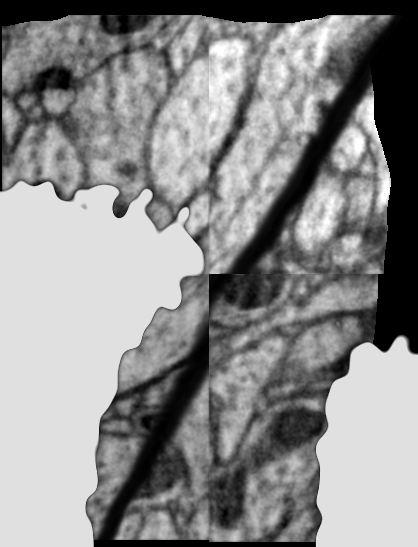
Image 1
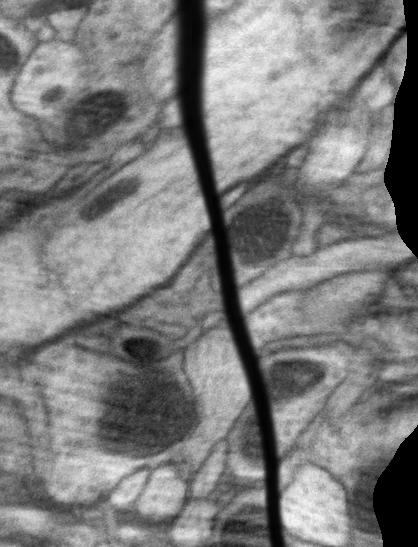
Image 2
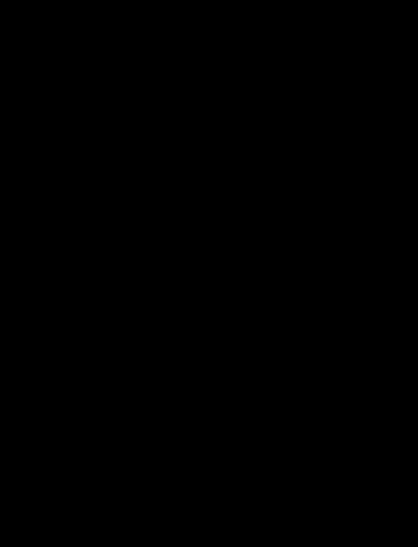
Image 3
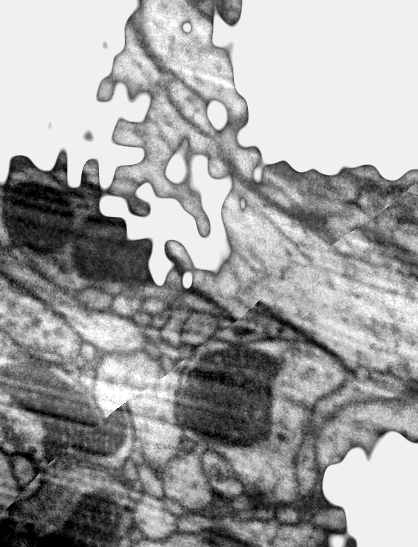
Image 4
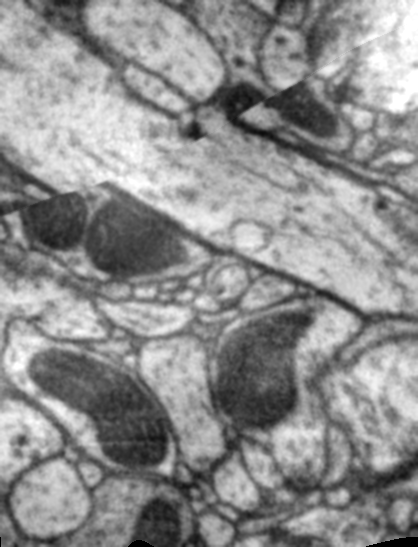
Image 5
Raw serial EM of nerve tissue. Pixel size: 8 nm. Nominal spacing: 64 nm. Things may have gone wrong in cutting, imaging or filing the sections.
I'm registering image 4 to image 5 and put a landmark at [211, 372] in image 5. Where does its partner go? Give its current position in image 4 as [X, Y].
[185, 384]

